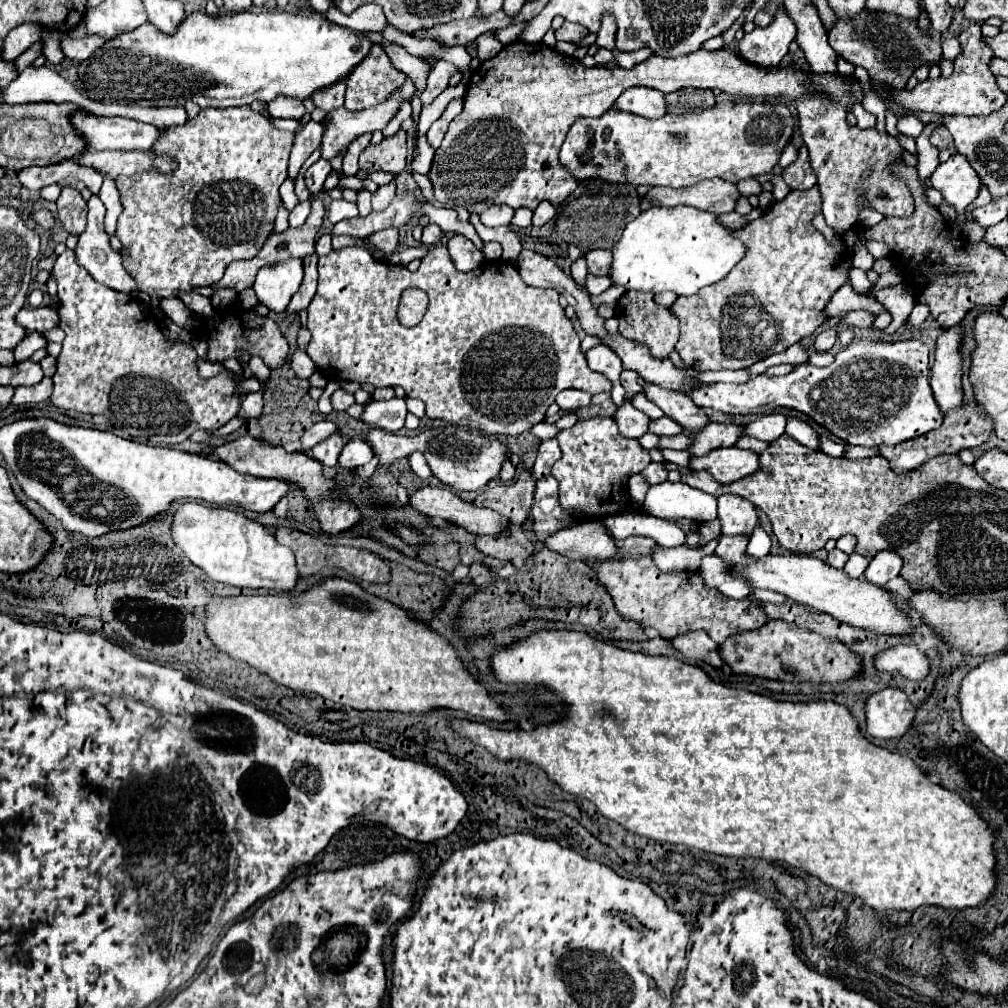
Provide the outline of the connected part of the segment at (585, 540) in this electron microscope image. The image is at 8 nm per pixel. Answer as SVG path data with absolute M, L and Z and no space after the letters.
M590 520L590 522L575 523L571 528L560 530L558 534L552 534L544 542L550 550L556 550L560 554L566 554L574 560L602 560L610 558L616 550L612 538L604 532L602 520Z

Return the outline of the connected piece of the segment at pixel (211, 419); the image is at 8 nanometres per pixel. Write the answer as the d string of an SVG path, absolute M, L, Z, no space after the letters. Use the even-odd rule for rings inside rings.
M66 250L62 256L58 256L52 272L58 282L60 328L66 332L62 352L56 362L58 370L52 378L54 392L50 402L56 408L102 414L116 424L114 428L122 432L122 436L132 436L132 440L148 442L152 446L180 444L196 430L218 430L238 414L242 404L238 386L242 380L240 372L224 370L210 380L202 380L198 376L196 350L184 342L170 342L160 330L162 324L156 320L156 316L154 324L146 324L146 314L140 306L140 300L92 280L92 276L76 264L72 250Z

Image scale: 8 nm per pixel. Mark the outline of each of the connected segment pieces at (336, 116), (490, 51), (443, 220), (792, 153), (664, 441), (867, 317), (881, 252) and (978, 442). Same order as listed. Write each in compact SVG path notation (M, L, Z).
M406 78L404 86L398 88L396 92L392 92L390 98L388 98L386 102L382 102L382 104L376 104L376 106L372 106L372 108L358 110L358 112L350 112L350 110L346 110L346 108L338 108L336 112L330 112L328 118L326 118L326 122L324 122L326 134L322 136L322 158L332 160L332 158L338 156L338 154L344 156L346 150L348 150L348 146L350 146L358 136L362 136L362 134L372 134L374 130L384 130L386 124L398 114L398 110L402 108L402 104L404 104L404 102L412 102L414 94L416 94L416 84L414 84L412 78Z
M492 32L482 34L482 36L478 38L478 60L484 62L484 60L496 56L496 54L500 52L500 48L504 48L504 46L492 36Z
M430 206L430 214L432 214L432 222L438 224L442 228L442 232L454 232L454 234L464 234L466 238L470 238L478 248L484 248L484 242L480 240L480 236L476 234L474 226L470 222L458 220L454 210L438 210L434 206Z
M788 143L784 148L778 163L781 168L784 169L792 164L797 159L797 157L797 148L792 143Z
M682 432L678 436L660 436L660 442L658 442L658 450L664 450L664 448L672 448L672 450L686 450L690 446L690 438L688 438L688 432Z
M852 311L843 318L842 323L845 325L856 326L860 328L869 328L872 327L875 319L875 315L867 311Z
M870 240L870 242L866 242L866 246L868 246L868 250L874 254L874 258L880 258L880 256L888 256L888 254L892 254L892 248L884 242Z
M978 402L972 404L962 404L960 408L954 408L952 412L946 412L944 416L944 422L940 428L916 438L916 440L906 440L904 444L896 444L896 446L880 446L880 452L884 458L890 460L892 468L898 472L898 474L904 474L904 472L910 472L914 468L918 468L920 464L924 464L926 460L934 458L934 456L940 456L940 454L958 454L960 450L964 448L976 448L976 446L982 446L988 442L990 434L994 432L992 428L992 418L984 412L984 408L978 406Z

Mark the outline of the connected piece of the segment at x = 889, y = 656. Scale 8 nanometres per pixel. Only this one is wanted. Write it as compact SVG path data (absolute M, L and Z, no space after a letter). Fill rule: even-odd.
M894 646L890 650L884 650L874 660L878 670L884 672L898 672L906 676L908 680L922 682L930 674L930 662L924 652L918 650L918 646Z

